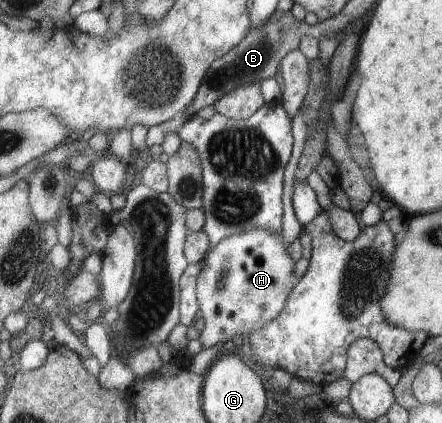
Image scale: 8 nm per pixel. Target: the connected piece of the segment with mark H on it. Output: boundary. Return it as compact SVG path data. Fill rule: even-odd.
M256 228L240 232L221 239L206 255L203 266L196 278L195 294L199 303L198 316L203 319L203 328L198 338L202 349L223 343L230 348L230 338L234 335L255 334L262 326L276 317L283 310L288 294L298 279L292 275L296 262L287 252L288 243L282 240L280 233ZM222 281L222 287L216 287Z

